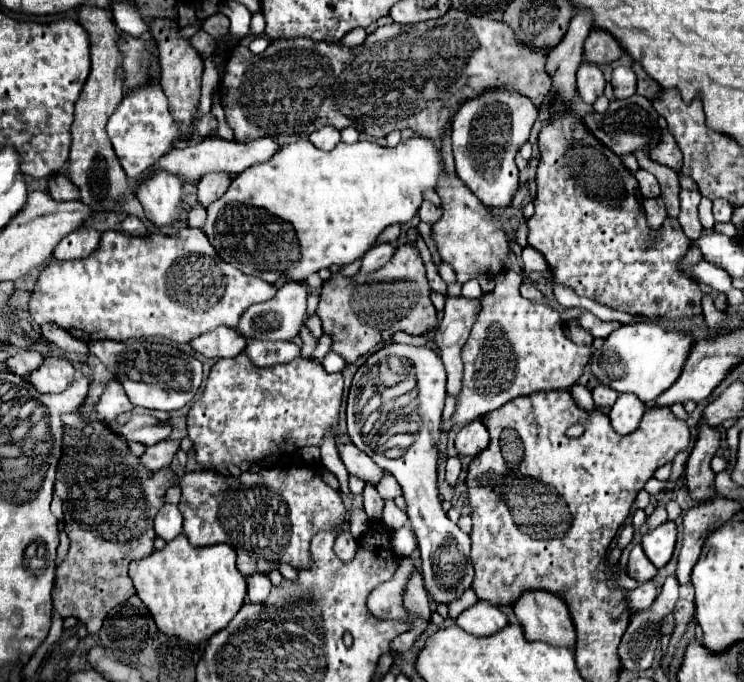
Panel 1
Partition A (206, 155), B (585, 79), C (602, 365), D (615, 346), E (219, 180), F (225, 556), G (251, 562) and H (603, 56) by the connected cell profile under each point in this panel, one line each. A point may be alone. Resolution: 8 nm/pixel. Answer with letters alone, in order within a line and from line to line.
A
B
C D
E
F
G
H

